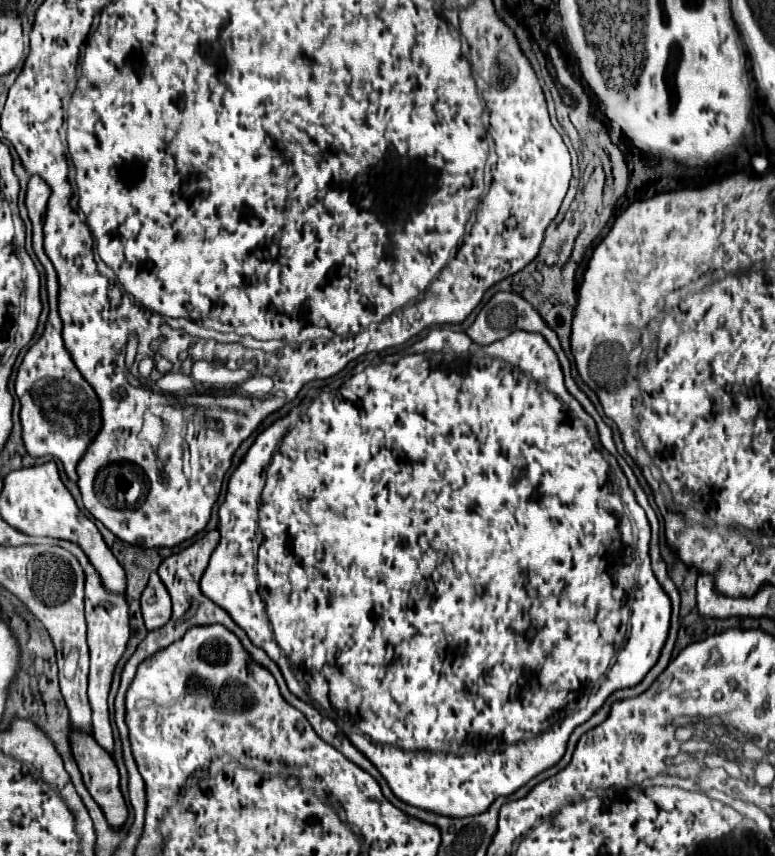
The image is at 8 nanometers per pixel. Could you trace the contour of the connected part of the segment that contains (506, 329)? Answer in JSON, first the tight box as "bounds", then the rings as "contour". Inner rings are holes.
{"bounds":[466,292,570,388],"contour":[[[496,292],[488,302],[486,306],[482,306],[482,310],[478,312],[474,324],[466,330],[466,334],[476,342],[476,344],[492,344],[494,340],[502,340],[506,338],[510,332],[514,330],[528,330],[528,332],[540,332],[548,344],[554,348],[558,360],[560,360],[560,366],[564,370],[564,378],[566,378],[566,388],[570,388],[570,360],[566,358],[562,346],[560,346],[560,340],[556,336],[556,332],[542,320],[542,316],[532,308],[530,302],[526,302],[520,294],[516,292]]]}

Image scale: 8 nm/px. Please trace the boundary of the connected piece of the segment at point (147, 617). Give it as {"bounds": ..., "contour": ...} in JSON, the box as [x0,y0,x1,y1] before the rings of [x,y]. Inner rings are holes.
{"bounds":[142,576,172,630],"contour":[[[150,576],[150,584],[146,586],[146,592],[142,594],[142,616],[148,630],[156,630],[164,626],[170,620],[172,606],[166,586],[162,584],[160,576]]]}

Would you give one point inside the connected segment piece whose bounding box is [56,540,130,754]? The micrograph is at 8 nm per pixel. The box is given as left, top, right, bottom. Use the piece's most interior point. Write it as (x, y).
(106, 616)

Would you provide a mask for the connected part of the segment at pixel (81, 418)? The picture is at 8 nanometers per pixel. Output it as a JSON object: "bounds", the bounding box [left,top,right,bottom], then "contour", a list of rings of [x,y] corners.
{"bounds":[16,176,102,482],"contour":[[[32,176],[28,184],[28,192],[26,192],[26,208],[34,226],[34,236],[32,236],[34,252],[46,270],[46,292],[48,292],[52,314],[48,314],[48,322],[46,322],[46,330],[42,338],[26,352],[22,360],[22,366],[16,378],[16,394],[20,396],[20,404],[22,404],[20,422],[22,422],[22,442],[24,442],[26,452],[32,458],[40,458],[40,456],[58,458],[64,464],[64,472],[68,474],[68,478],[72,482],[78,482],[76,464],[80,462],[80,458],[86,454],[86,448],[92,444],[92,440],[100,432],[102,414],[100,414],[100,400],[96,392],[82,378],[82,374],[72,362],[70,352],[64,348],[64,342],[62,342],[62,334],[60,334],[62,322],[60,322],[58,306],[56,306],[58,280],[56,280],[54,266],[42,248],[42,240],[44,240],[42,224],[46,216],[48,198],[50,198],[50,186],[40,176]]]}

